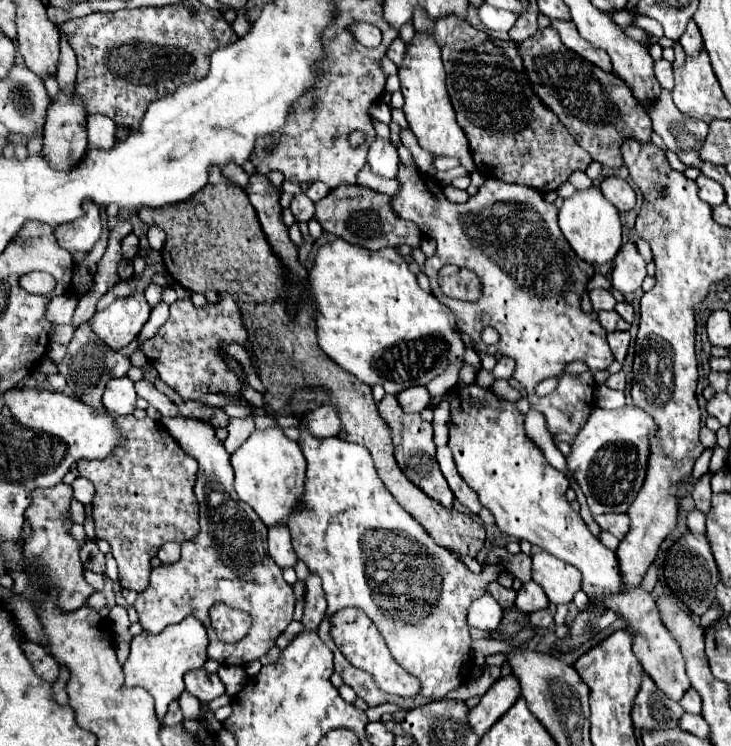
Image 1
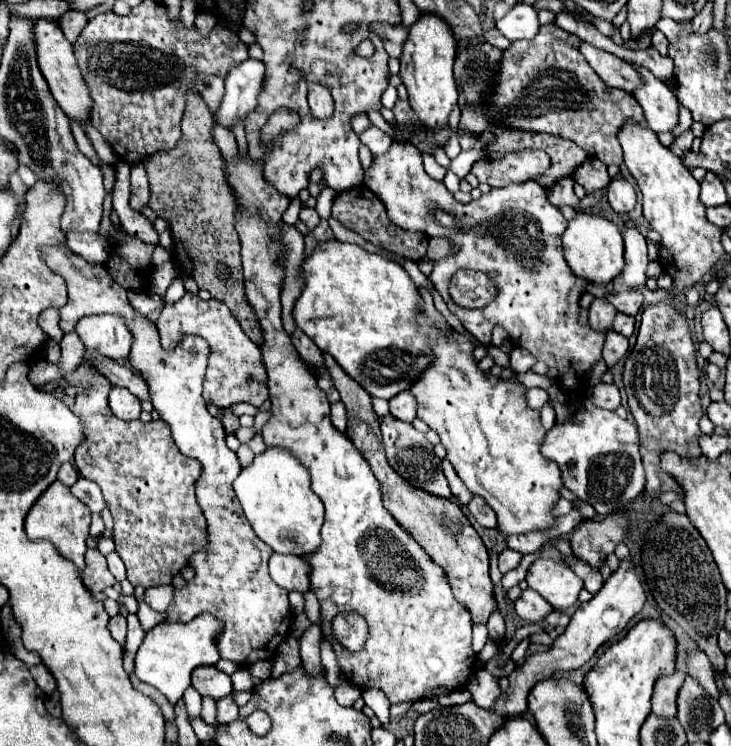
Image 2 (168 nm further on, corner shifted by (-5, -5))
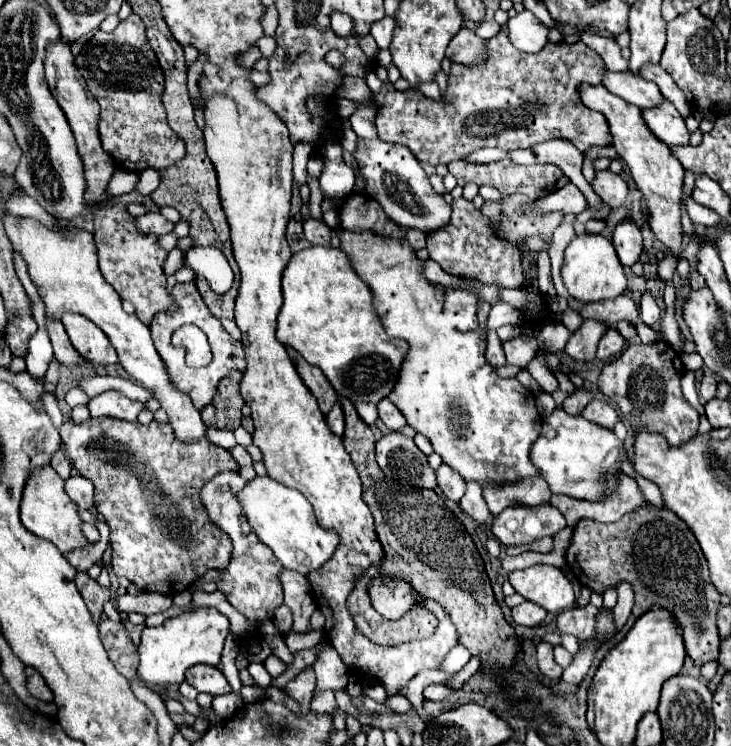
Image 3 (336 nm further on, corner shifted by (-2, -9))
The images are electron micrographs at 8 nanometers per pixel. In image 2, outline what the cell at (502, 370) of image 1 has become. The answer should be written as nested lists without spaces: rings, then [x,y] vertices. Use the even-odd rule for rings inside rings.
[[[512,348],[510,352],[510,362],[512,362],[512,368],[518,372],[518,374],[524,374],[526,370],[530,370],[536,360],[534,356],[530,356],[530,352],[526,352],[524,348]]]

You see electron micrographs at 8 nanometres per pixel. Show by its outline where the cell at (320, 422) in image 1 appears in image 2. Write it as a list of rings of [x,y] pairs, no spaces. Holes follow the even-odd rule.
[[[342,402],[332,404],[332,424],[334,424],[340,432],[346,430],[346,410],[344,410],[344,404],[342,404]]]

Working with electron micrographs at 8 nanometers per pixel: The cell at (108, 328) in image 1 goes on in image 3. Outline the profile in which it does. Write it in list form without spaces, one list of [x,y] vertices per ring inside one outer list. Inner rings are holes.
[[[67,314],[61,318],[71,344],[77,348],[81,356],[91,360],[93,364],[115,364],[117,362],[117,352],[111,346],[109,338],[105,332],[87,320],[85,316],[79,314]]]

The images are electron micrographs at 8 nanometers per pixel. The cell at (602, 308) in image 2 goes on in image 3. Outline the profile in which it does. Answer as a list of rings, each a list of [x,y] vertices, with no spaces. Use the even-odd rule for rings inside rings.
[[[583,320],[581,328],[571,336],[571,340],[565,346],[565,352],[579,362],[589,362],[595,358],[597,352],[597,344],[601,340],[601,336],[607,332],[607,328],[611,328],[609,324],[597,322],[597,320]]]

